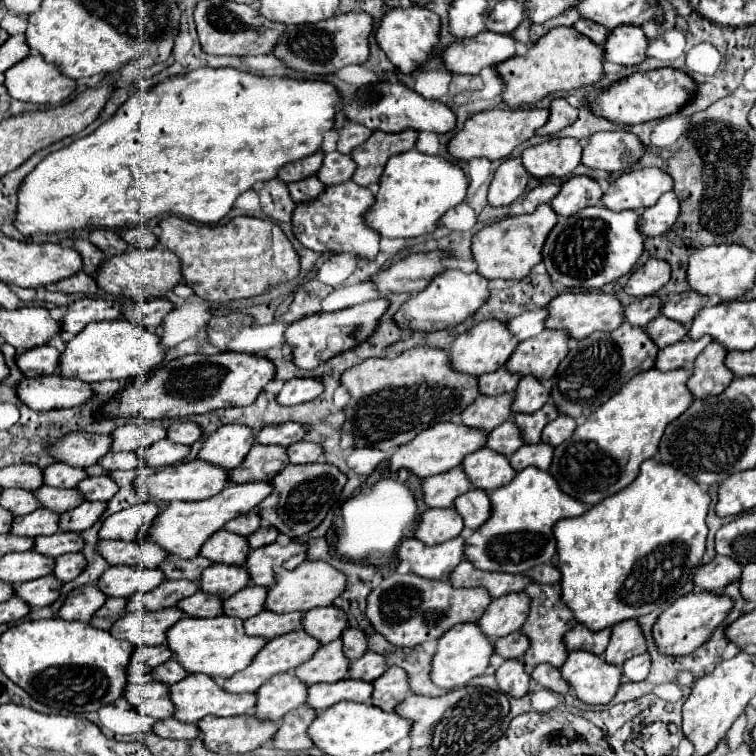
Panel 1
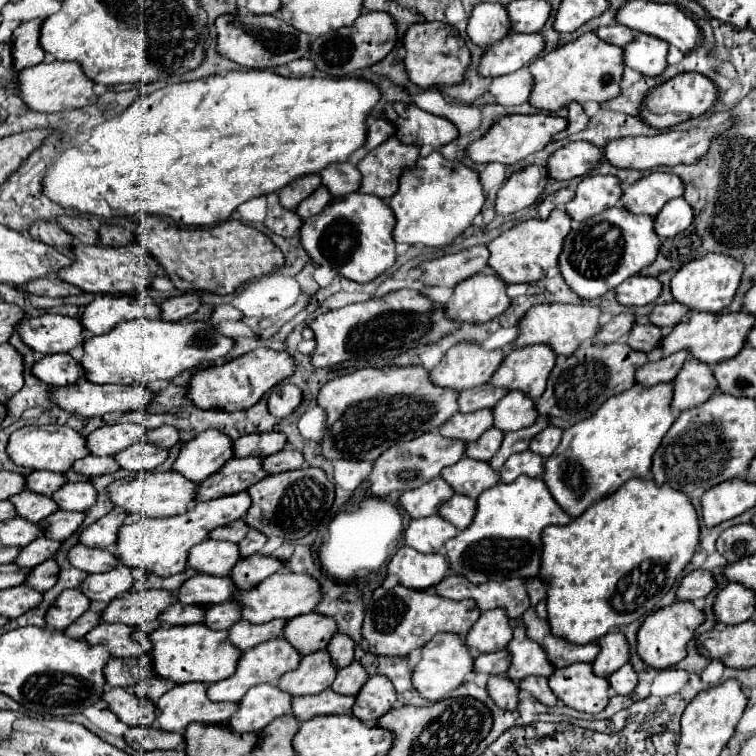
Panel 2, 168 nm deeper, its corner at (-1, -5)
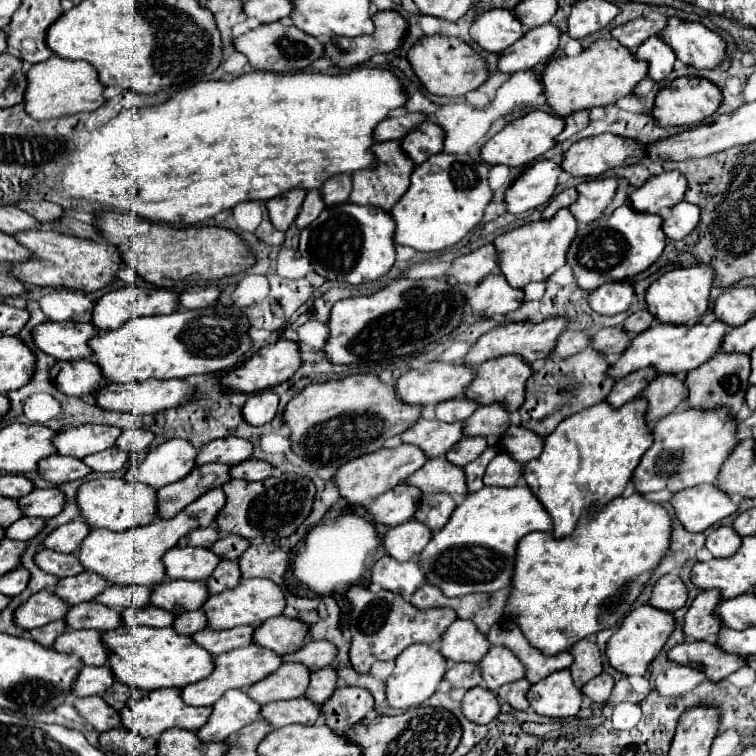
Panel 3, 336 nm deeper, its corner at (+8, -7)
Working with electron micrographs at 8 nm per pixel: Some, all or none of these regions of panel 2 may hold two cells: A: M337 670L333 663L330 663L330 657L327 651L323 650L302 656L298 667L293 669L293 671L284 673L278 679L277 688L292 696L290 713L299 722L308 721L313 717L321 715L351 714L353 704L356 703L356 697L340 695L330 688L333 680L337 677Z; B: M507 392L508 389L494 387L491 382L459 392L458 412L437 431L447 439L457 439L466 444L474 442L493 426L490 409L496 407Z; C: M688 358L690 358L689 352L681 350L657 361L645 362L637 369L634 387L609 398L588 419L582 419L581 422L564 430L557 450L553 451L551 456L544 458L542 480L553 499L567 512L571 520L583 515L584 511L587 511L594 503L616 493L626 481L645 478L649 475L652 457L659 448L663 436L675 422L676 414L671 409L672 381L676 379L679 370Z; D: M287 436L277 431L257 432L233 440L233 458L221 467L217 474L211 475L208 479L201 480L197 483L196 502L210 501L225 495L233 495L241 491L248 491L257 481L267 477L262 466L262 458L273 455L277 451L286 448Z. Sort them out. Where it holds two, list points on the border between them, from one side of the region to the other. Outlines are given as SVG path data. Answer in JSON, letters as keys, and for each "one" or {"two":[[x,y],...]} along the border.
{"A":{"two":[[330,688],[325,688],[315,694],[292,697]]},"B":{"two":[[489,410],[487,408],[480,408],[472,412],[458,412]]},"C":{"two":[[671,383],[661,382],[651,386],[635,384]]},"D":{"two":[[233,457],[248,456],[262,457]]}}

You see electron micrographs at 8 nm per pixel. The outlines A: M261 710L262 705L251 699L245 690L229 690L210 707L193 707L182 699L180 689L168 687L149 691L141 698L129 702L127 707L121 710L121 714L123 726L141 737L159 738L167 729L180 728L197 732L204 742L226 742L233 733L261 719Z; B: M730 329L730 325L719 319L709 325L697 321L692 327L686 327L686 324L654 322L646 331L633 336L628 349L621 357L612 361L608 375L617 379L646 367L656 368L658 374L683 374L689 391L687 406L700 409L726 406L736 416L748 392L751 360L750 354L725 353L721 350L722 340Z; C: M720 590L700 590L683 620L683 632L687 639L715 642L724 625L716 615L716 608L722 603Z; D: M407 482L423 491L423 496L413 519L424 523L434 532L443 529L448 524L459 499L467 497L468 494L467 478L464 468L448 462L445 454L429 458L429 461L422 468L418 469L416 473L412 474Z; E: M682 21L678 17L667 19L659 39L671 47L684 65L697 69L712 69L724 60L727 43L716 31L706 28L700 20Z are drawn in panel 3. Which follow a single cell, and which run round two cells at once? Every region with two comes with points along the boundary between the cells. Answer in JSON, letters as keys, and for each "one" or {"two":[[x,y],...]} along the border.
{"A":{"two":[[212,706],[209,717],[197,732]]},"B":{"two":[[721,350],[702,363],[683,374]]},"C":"one","D":{"two":[[423,494],[443,492],[452,494],[458,499]]},"E":"one"}

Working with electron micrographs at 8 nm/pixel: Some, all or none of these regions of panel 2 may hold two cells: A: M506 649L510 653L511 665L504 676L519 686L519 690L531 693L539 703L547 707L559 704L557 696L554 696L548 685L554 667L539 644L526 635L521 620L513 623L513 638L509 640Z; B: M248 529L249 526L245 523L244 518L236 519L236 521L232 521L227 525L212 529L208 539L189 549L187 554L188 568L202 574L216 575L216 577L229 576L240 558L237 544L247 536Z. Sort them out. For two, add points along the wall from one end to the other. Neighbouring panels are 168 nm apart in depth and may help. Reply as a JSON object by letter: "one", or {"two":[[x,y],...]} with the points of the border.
{"A":{"two":[[547,678],[540,675],[530,675],[521,678],[515,683]]},"B":{"two":[[208,539],[229,540],[236,544]]}}

